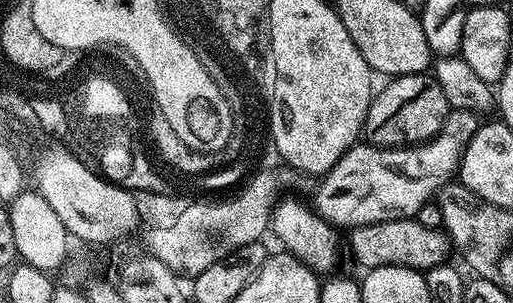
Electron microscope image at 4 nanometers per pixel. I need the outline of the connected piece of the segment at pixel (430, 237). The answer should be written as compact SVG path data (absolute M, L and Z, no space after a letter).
M414 218L357 226L350 231L350 234L351 254L363 265L364 271L386 266L400 266L426 272L434 266L444 265L448 261L447 253L452 253L453 250L451 240L443 230L425 228L425 224L416 222Z

